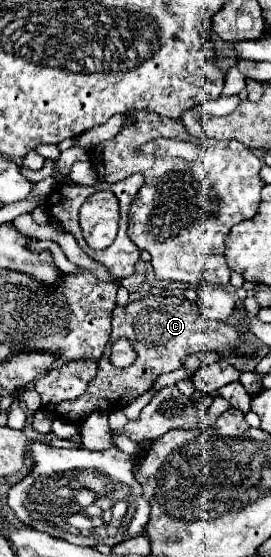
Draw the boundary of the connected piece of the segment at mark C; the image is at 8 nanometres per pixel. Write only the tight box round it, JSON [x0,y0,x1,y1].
[55,295,247,423]

